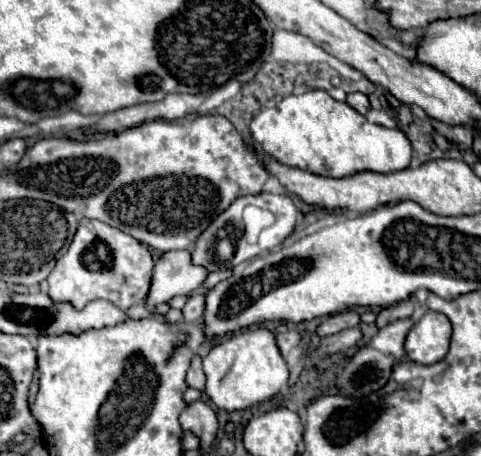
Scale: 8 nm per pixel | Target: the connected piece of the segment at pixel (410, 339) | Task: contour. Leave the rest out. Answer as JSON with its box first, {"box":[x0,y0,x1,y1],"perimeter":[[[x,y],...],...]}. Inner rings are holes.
{"box":[406,311,450,365],"perimeter":[[[428,311],[406,337],[406,355],[418,365],[438,363],[448,353],[450,321],[446,315]]]}

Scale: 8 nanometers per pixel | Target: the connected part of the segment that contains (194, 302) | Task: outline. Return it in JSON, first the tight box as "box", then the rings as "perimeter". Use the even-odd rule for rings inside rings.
{"box":[182,291,204,321],"perimeter":[[[196,291],[188,297],[184,309],[182,309],[182,315],[186,321],[198,321],[204,313],[204,293],[202,291]]]}

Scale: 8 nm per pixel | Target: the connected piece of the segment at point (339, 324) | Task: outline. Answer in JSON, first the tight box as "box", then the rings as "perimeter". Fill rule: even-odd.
{"box":[316,311,360,337],"perimeter":[[[354,311],[330,315],[326,321],[322,321],[322,323],[318,325],[316,335],[318,335],[318,337],[328,337],[328,335],[334,335],[334,333],[338,333],[338,331],[356,327],[358,323],[360,323],[360,317],[358,317],[358,313],[354,313]]]}

